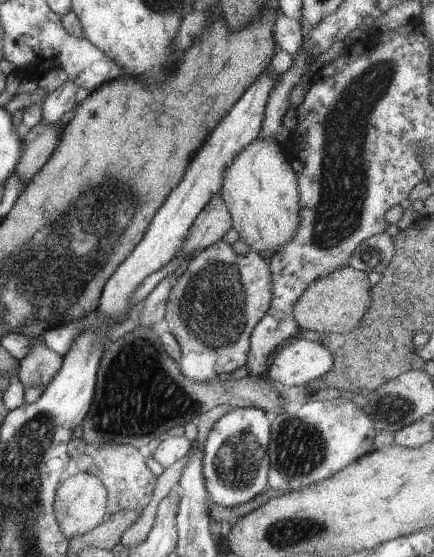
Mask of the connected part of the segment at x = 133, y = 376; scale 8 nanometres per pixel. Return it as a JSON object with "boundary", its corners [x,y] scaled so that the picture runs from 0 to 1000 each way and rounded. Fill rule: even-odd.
{"boundary":[[[316,583],[249,618],[228,645],[205,736],[184,758],[184,788],[191,794],[210,801],[297,799],[320,806],[357,788],[366,790],[371,776],[380,779],[392,768],[449,758],[465,740],[486,736],[491,729],[532,725],[532,734],[583,731],[638,745],[657,732],[661,720],[643,707],[650,695],[613,675],[583,679],[565,673],[528,684],[505,679],[445,684],[417,675],[408,650],[376,628],[366,605],[348,585]]]}

